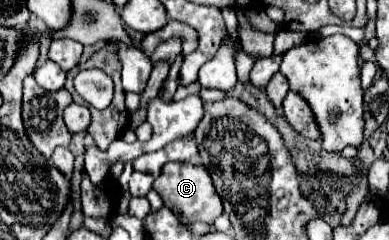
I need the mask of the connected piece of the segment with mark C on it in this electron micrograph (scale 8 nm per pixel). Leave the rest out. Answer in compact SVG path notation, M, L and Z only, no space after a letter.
M166 163L160 177L154 181L154 189L158 195L164 199L164 205L174 211L178 217L186 219L188 223L202 221L202 223L212 223L218 215L222 215L222 199L214 189L212 177L204 165L194 165L194 163Z

